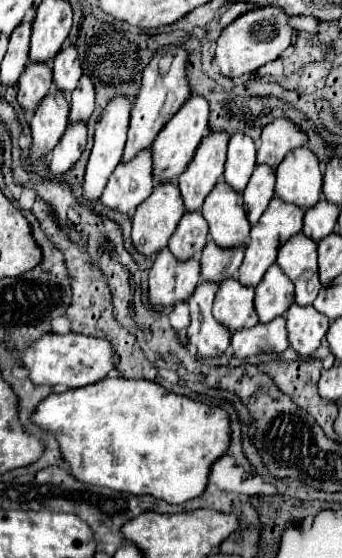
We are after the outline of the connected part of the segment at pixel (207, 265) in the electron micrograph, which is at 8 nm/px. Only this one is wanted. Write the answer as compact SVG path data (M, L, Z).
M212 241L202 251L202 281L222 283L224 279L236 279L238 269L244 259L244 247L238 249L220 249Z

